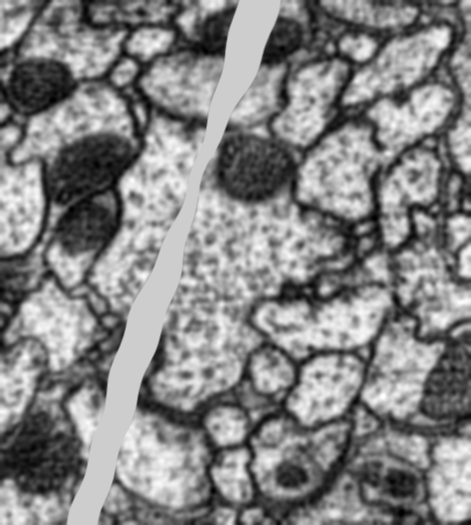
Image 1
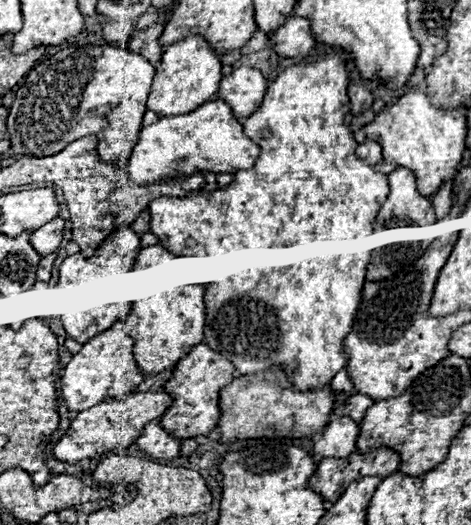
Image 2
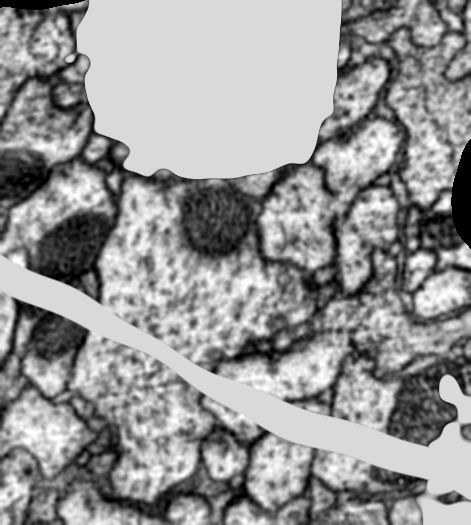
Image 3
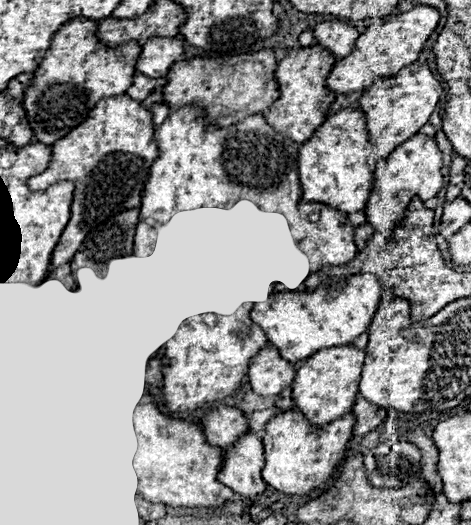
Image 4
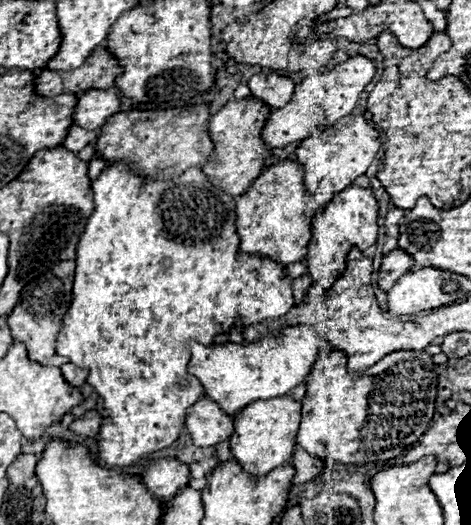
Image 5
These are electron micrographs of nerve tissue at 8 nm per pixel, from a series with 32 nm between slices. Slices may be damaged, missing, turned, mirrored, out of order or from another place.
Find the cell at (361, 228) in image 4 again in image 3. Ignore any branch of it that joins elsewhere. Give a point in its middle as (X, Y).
(330, 289)

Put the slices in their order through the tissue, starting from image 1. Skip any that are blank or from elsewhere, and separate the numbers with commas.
1, 3, 5, 4, 2

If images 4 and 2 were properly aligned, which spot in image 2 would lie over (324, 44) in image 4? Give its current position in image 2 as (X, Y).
(172, 435)

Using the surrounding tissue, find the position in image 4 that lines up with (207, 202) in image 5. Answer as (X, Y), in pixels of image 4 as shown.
(270, 152)

